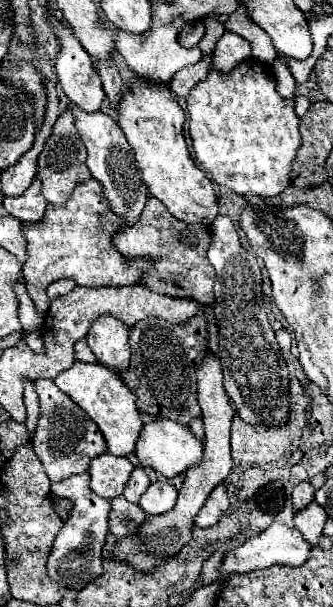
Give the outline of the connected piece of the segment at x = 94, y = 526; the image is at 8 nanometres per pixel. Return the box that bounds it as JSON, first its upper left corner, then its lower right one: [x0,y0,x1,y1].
[46,474,110,590]

